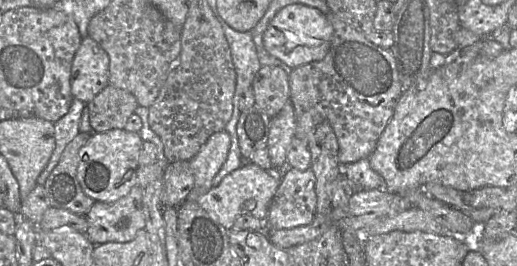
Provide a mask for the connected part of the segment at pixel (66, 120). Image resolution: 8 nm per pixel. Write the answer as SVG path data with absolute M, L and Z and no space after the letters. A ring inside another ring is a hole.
M73 98L68 112L54 122L55 148L43 171L37 178L38 185L44 185L51 171L59 162L66 145L80 132L79 124L84 108L83 101Z

